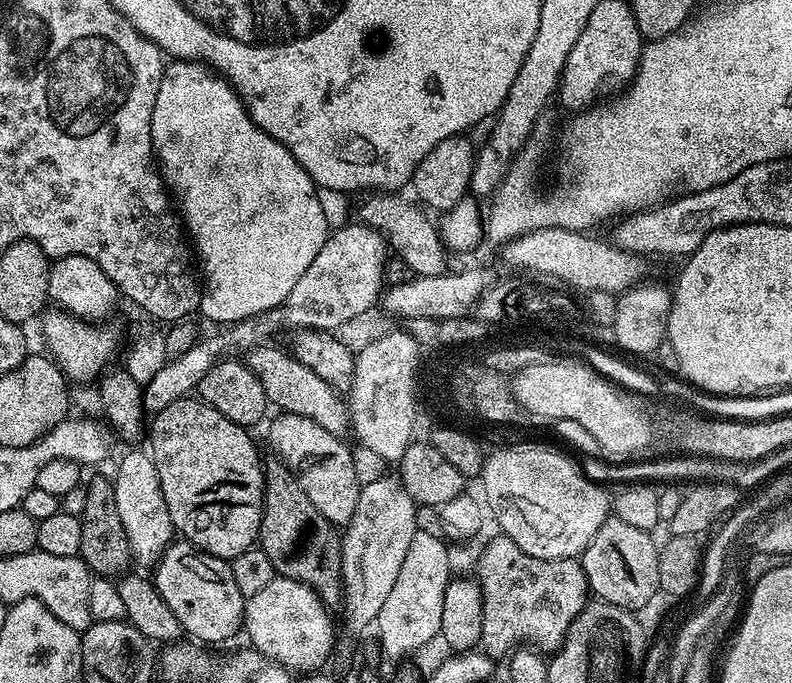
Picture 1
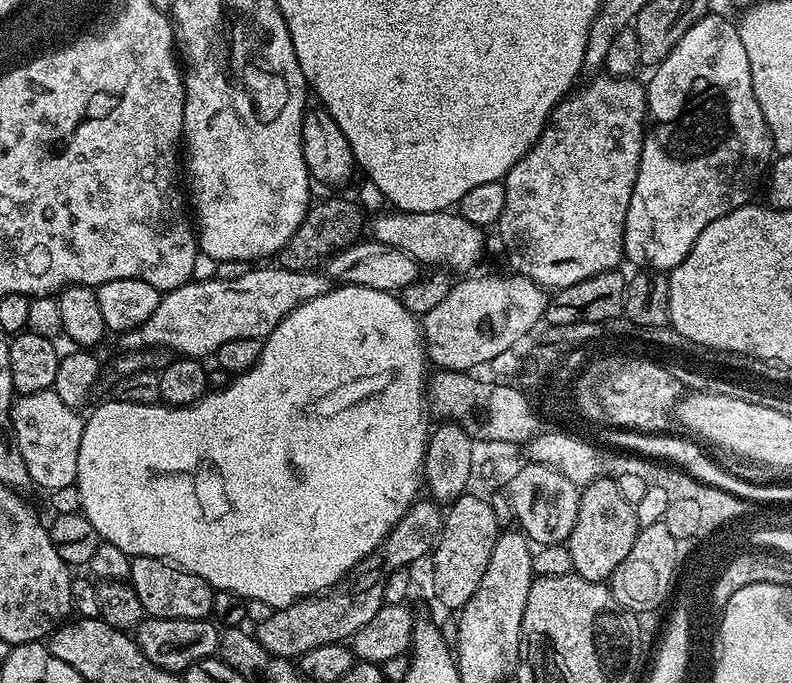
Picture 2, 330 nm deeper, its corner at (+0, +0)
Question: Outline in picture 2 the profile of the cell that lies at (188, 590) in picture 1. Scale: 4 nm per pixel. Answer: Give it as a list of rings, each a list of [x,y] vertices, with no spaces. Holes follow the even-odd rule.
[[[134,556],[128,575],[133,590],[138,594],[145,613],[149,617],[161,620],[206,620],[212,616],[212,598],[214,590],[202,578],[185,568],[178,568],[165,562],[158,556]]]

